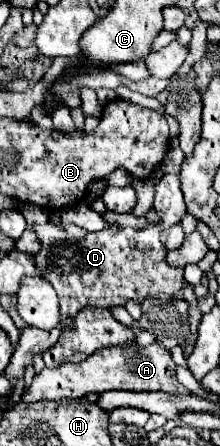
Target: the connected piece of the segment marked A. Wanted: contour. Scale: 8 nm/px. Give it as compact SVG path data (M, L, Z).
M131 341L131 345L119 345L115 349L99 349L91 357L87 357L81 363L71 365L59 365L53 369L43 369L33 377L33 383L23 391L21 399L23 403L35 403L41 399L81 399L89 393L101 393L101 391L165 391L175 395L189 393L175 377L175 363L171 359L171 353L161 343L151 343L147 347L137 345Z

